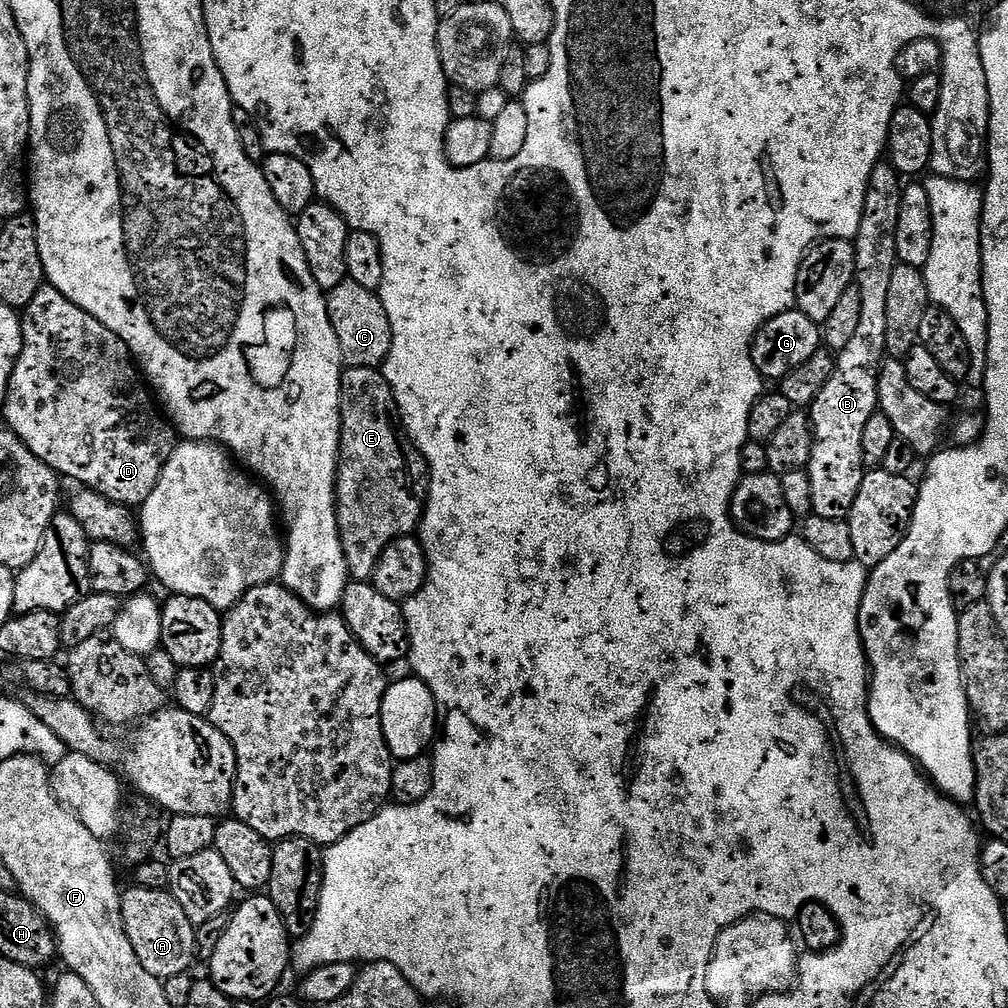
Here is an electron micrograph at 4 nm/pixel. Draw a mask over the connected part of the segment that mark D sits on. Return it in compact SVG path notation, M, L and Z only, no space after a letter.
M51 286L40 288L38 294L34 294L34 298L29 302L27 308L23 309L22 327L24 329L24 348L16 360L16 369L12 371L12 377L8 383L8 396L2 402L5 416L3 419L8 427L43 464L50 466L53 472L61 477L82 482L87 488L95 488L97 492L103 493L110 500L115 500L117 504L125 506L143 505L144 499L151 494L154 486L160 481L160 475L166 466L168 457L172 455L174 428L162 415L161 409L158 407L132 352L126 346L126 342L122 342L122 338L118 338L118 334L114 334L114 330L102 326L102 322L98 322L98 318L94 318L90 314L86 314L86 310L74 306L74 302L70 302L58 289Z

